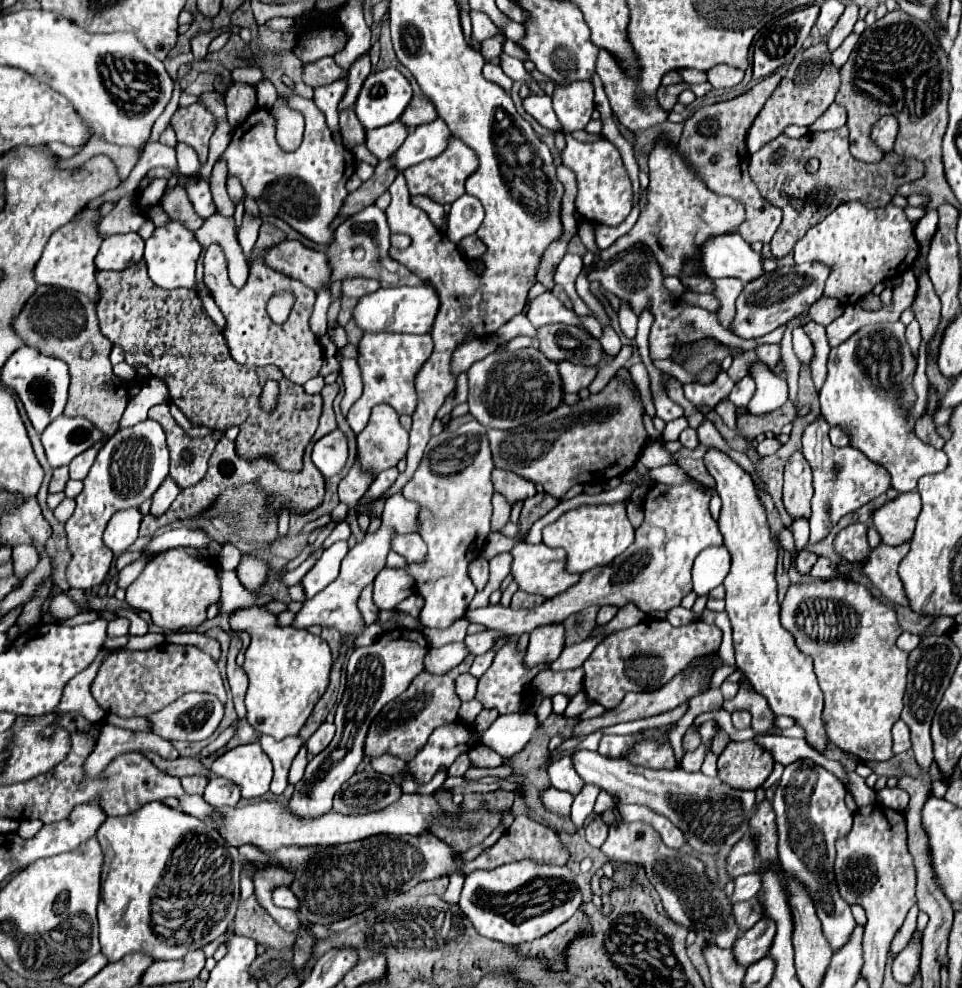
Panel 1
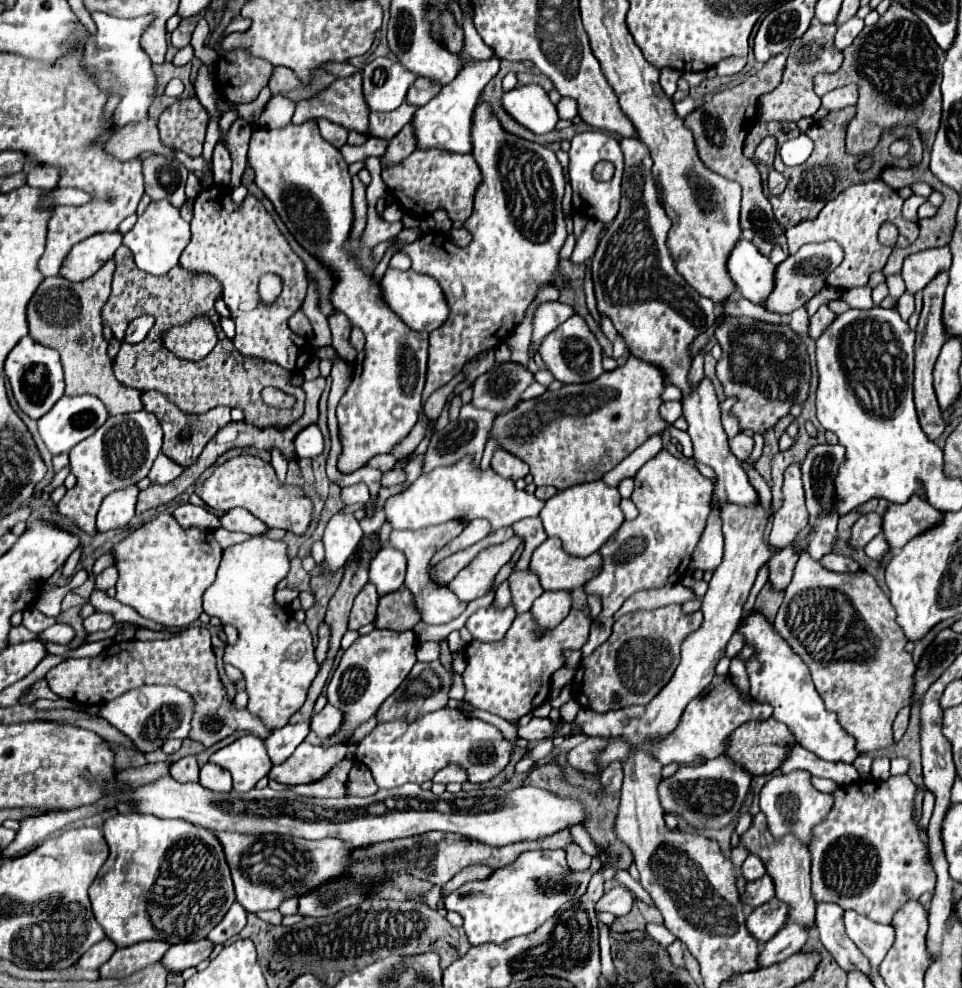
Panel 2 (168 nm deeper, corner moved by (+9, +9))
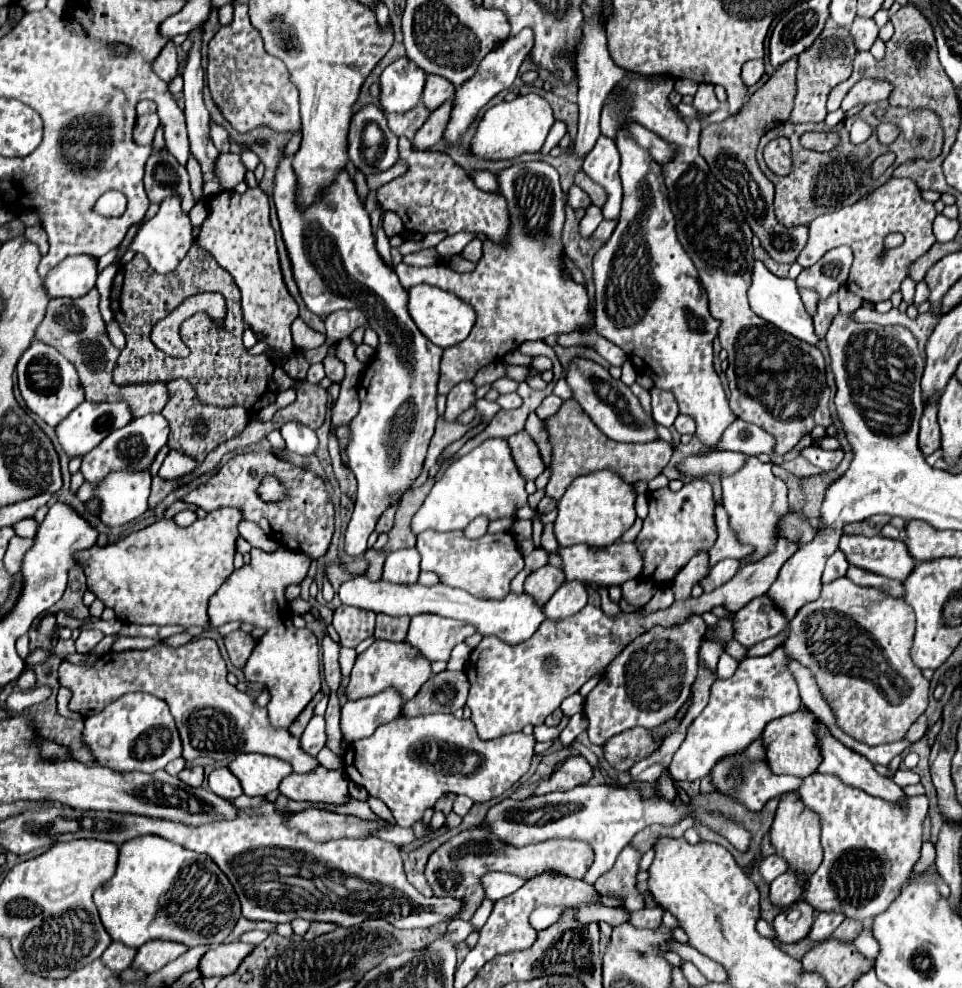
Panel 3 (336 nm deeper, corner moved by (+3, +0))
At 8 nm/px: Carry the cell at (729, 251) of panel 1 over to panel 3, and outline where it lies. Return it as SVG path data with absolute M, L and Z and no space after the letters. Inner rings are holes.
M756 261L754 265L754 275L752 275L752 287L748 291L748 297L750 297L750 307L752 311L766 319L768 323L776 325L778 329L794 335L796 339L804 341L804 343L810 343L810 345L818 345L818 337L814 333L814 327L812 327L812 317L806 313L804 305L802 305L802 299L798 295L798 289L796 289L796 283L792 279L780 279L776 275L772 275L764 265L762 261Z

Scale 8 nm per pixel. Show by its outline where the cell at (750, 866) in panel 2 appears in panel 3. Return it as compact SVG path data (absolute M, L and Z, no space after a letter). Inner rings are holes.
M770 855L770 857L766 857L766 859L762 859L760 861L760 875L768 881L768 883L772 883L772 879L776 879L780 873L784 873L788 869L788 863L786 863L786 859L784 857L780 857L780 855Z

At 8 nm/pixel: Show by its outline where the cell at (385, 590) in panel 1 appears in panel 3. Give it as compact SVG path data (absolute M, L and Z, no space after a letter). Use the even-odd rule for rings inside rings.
M400 549L388 555L384 563L384 579L392 583L416 583L420 573L420 553L416 549Z

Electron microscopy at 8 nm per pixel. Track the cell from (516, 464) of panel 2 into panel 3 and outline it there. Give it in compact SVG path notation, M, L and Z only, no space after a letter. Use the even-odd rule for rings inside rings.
M520 431L508 437L508 443L512 447L516 465L520 467L520 473L526 477L526 481L534 481L546 469L546 465L542 463L542 457L536 451L536 443L532 441L532 437L526 431Z

